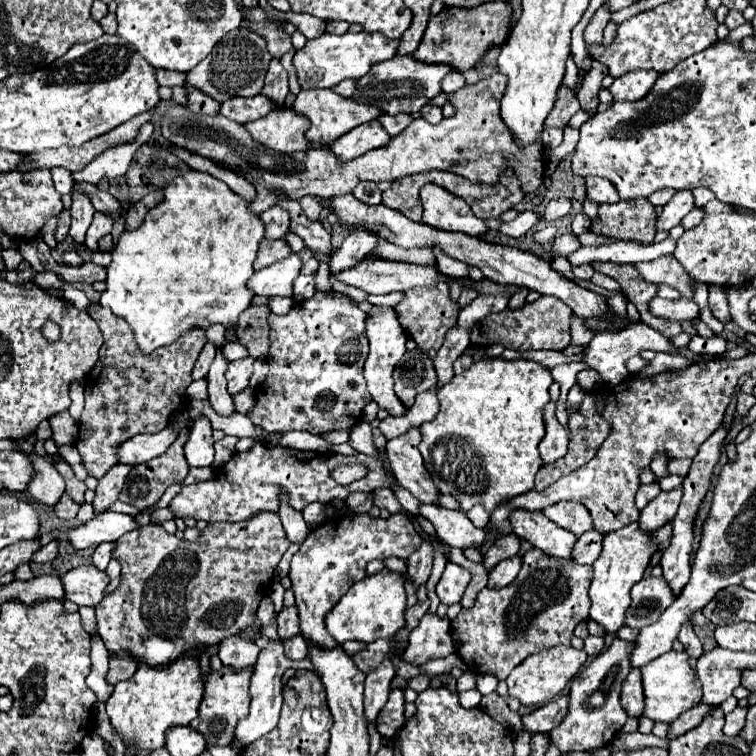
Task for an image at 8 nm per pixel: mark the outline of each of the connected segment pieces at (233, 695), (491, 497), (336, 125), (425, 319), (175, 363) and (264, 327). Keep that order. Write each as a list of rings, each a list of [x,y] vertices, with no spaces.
[[[222,666],[220,670],[214,670],[206,676],[206,692],[198,710],[198,718],[190,722],[190,726],[200,734],[204,734],[208,744],[220,744],[220,746],[230,744],[236,722],[246,716],[250,706],[250,674],[252,668],[234,670],[230,666]]]
[[[490,358],[474,362],[468,370],[456,374],[446,386],[442,386],[438,390],[440,412],[432,422],[426,422],[420,428],[422,442],[418,444],[418,450],[424,456],[424,466],[430,470],[440,492],[458,498],[464,512],[474,504],[484,504],[484,508],[492,512],[506,498],[530,492],[534,488],[534,474],[542,466],[538,452],[540,438],[546,434],[542,410],[546,402],[550,402],[548,388],[552,382],[550,370],[538,362],[524,358]]]
[[[304,90],[304,92],[300,92],[296,96],[294,110],[310,120],[310,130],[306,132],[306,138],[312,144],[334,142],[336,138],[340,138],[348,130],[352,130],[364,122],[372,122],[384,114],[382,110],[378,110],[378,106],[368,106],[368,104],[358,104],[354,100],[346,100],[332,90]]]
[[[418,286],[414,290],[404,290],[402,300],[396,304],[396,314],[400,316],[400,326],[416,342],[416,346],[428,354],[434,352],[434,338],[444,338],[450,328],[458,322],[460,306],[450,300],[448,286]]]
[[[90,304],[86,312],[100,326],[104,344],[100,348],[100,358],[98,358],[94,370],[88,374],[88,378],[84,382],[86,406],[84,406],[84,412],[78,422],[80,434],[76,440],[76,448],[84,458],[86,472],[94,478],[102,478],[114,464],[118,464],[116,452],[122,442],[126,442],[132,436],[142,434],[142,432],[160,432],[162,428],[166,428],[166,424],[176,414],[176,410],[186,406],[186,402],[188,402],[186,388],[192,382],[192,368],[194,368],[194,362],[198,360],[202,346],[206,344],[206,334],[204,334],[204,330],[188,330],[176,342],[162,346],[162,350],[154,350],[154,354],[138,354],[138,346],[134,342],[134,332],[130,330],[130,326],[126,326],[124,318],[110,314],[110,310],[106,310],[104,306],[98,306],[98,304]]]
[[[250,306],[238,318],[238,326],[236,326],[238,342],[244,344],[250,356],[256,360],[258,358],[264,360],[268,356],[268,348],[270,348],[268,316],[270,314],[272,312],[268,306]]]

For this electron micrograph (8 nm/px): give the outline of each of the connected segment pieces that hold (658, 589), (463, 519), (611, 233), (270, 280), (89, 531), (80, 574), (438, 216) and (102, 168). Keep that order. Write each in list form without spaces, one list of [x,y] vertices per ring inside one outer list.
[[[642,578],[632,588],[632,604],[626,612],[626,626],[640,630],[648,624],[654,624],[672,602],[674,596],[664,578]]]
[[[422,504],[422,516],[428,518],[436,534],[442,542],[446,542],[452,548],[480,548],[486,540],[486,532],[482,528],[476,528],[464,512],[458,510],[442,510],[440,506],[426,506]]]
[[[648,200],[618,202],[598,206],[598,216],[590,224],[590,232],[612,240],[634,240],[638,244],[652,244],[656,234],[654,206]]]
[[[290,254],[282,262],[276,262],[264,270],[258,270],[248,280],[248,288],[254,294],[264,296],[292,296],[294,280],[298,278],[302,268],[302,260],[298,254]]]
[[[102,512],[88,520],[86,524],[78,524],[68,532],[68,542],[76,552],[82,552],[90,546],[98,546],[102,542],[118,540],[122,534],[136,530],[138,524],[128,514]]]
[[[80,566],[62,576],[66,598],[78,606],[98,606],[110,578],[96,566]]]
[[[426,184],[420,190],[420,200],[424,206],[424,222],[446,232],[464,232],[470,236],[484,236],[488,226],[484,220],[476,218],[470,206],[446,192],[436,184]]]
[[[148,122],[146,126],[142,126],[142,130],[138,132],[138,138],[134,142],[128,142],[124,146],[118,146],[118,148],[110,148],[110,150],[104,150],[102,154],[98,154],[98,158],[94,162],[90,162],[84,170],[72,174],[72,178],[76,182],[90,182],[90,184],[98,184],[98,178],[118,178],[118,176],[124,176],[130,162],[132,162],[132,156],[134,152],[138,150],[138,146],[142,146],[144,142],[150,140],[152,136],[152,130],[154,126]]]

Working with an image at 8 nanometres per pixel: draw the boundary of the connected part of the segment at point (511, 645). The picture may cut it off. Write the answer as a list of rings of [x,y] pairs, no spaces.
[[[538,548],[528,550],[522,556],[520,572],[510,586],[500,588],[500,590],[484,588],[478,594],[474,608],[462,610],[458,614],[458,618],[452,624],[454,652],[462,658],[462,662],[468,666],[470,672],[492,674],[498,680],[504,680],[512,672],[512,668],[516,668],[520,662],[524,662],[530,654],[548,650],[558,644],[568,646],[570,638],[574,636],[576,624],[588,620],[590,578],[592,578],[592,566],[582,566],[582,564],[576,564],[574,560],[566,560],[566,558],[552,558]]]

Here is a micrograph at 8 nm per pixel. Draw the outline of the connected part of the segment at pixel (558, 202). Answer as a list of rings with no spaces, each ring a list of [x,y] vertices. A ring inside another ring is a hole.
[[[554,198],[546,204],[546,210],[544,210],[544,220],[546,222],[554,222],[562,216],[568,214],[568,210],[572,208],[572,202],[568,198]]]

